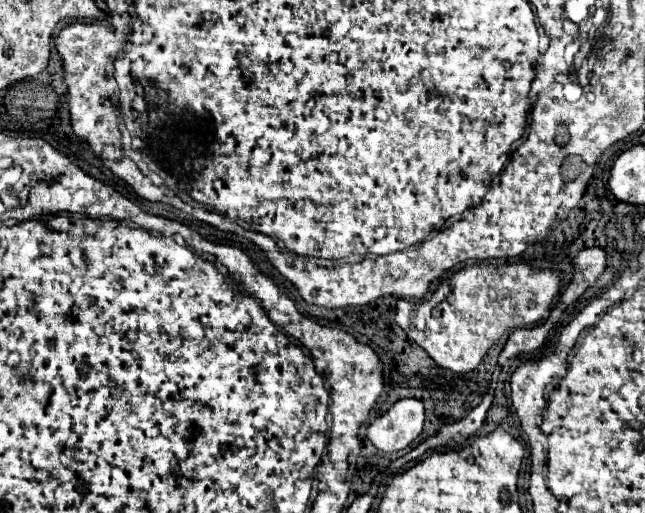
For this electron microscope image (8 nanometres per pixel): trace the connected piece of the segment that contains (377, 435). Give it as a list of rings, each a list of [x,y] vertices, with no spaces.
[[[398,400],[386,414],[378,416],[366,428],[366,438],[382,452],[400,452],[414,444],[422,434],[424,406],[420,400]]]

